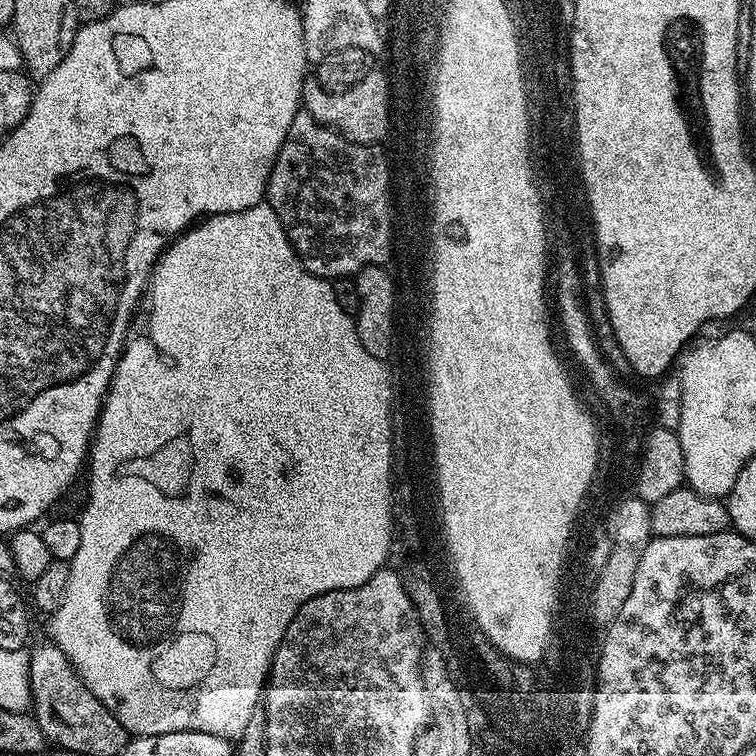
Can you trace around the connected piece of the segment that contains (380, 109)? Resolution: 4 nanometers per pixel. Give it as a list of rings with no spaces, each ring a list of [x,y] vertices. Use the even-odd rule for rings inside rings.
[[[365,71],[349,88],[341,92],[324,92],[318,81],[305,79],[300,92],[303,111],[309,112],[320,124],[352,141],[353,144],[379,145],[384,135],[390,132],[390,89],[389,80],[383,71]]]

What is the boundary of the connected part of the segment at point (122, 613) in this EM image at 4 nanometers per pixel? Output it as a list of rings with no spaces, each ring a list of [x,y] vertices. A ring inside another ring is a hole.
[[[261,202],[261,203],[258,203],[258,204],[255,204],[255,205],[254,205],[254,206],[250,206],[250,207],[249,207],[249,208],[247,208],[247,209],[246,209],[246,210],[238,210],[238,211],[237,211],[237,212],[223,212],[223,213],[222,213],[222,214],[218,214],[218,215],[217,215],[217,216],[209,216],[209,217],[207,217],[207,218],[204,218],[204,219],[201,219],[201,220],[200,220],[200,221],[199,221],[199,223],[197,223],[197,224],[196,224],[196,225],[195,225],[195,226],[192,226],[192,227],[189,227],[189,228],[188,228],[188,229],[187,229],[187,231],[185,231],[185,232],[184,232],[184,233],[183,233],[183,234],[181,234],[181,235],[179,235],[179,236],[177,236],[177,237],[176,237],[176,239],[175,239],[175,240],[173,240],[173,241],[172,241],[172,243],[171,243],[171,244],[169,244],[169,245],[168,245],[168,247],[167,247],[167,248],[165,248],[165,250],[164,250],[164,252],[163,252],[163,254],[162,254],[162,255],[160,255],[160,258],[159,258],[159,260],[157,260],[157,261],[156,261],[156,266],[155,266],[155,268],[153,268],[153,269],[152,269],[152,275],[151,275],[151,277],[150,277],[150,292],[151,292],[151,288],[152,288],[152,309],[150,309],[150,310],[149,310],[149,312],[148,312],[148,329],[146,329],[146,330],[145,330],[145,332],[144,332],[144,336],[140,336],[140,337],[138,337],[138,338],[137,338],[137,340],[132,340],[132,339],[129,339],[129,340],[128,340],[128,341],[127,341],[127,344],[126,344],[126,347],[125,347],[125,349],[124,349],[124,351],[123,351],[123,352],[121,352],[121,354],[120,354],[120,361],[119,361],[119,362],[117,362],[117,364],[116,364],[116,373],[115,373],[115,374],[114,374],[114,375],[113,375],[113,376],[112,376],[112,382],[111,382],[111,384],[109,384],[109,386],[108,386],[108,395],[107,395],[107,396],[105,396],[105,397],[104,397],[104,406],[103,406],[103,408],[101,408],[101,410],[100,410],[100,418],[99,418],[99,421],[98,421],[98,423],[97,423],[97,425],[96,425],[96,427],[95,427],[95,429],[94,429],[94,439],[93,439],[93,440],[92,440],[92,441],[91,441],[91,444],[90,444],[90,468],[91,468],[91,464],[92,464],[92,473],[90,473],[90,474],[89,474],[89,476],[88,476],[88,505],[86,505],[86,506],[85,506],[85,508],[84,508],[84,513],[82,513],[82,514],[80,514],[80,513],[79,513],[79,516],[78,516],[78,519],[79,519],[79,522],[80,522],[80,533],[81,533],[81,534],[82,534],[82,542],[78,542],[78,554],[74,554],[74,558],[73,558],[73,559],[72,559],[72,560],[71,560],[71,562],[70,562],[70,563],[69,563],[69,566],[68,566],[68,581],[67,581],[67,582],[66,582],[66,590],[65,590],[65,591],[64,591],[64,597],[63,597],[63,598],[62,598],[62,602],[61,602],[61,603],[60,603],[60,604],[59,604],[59,606],[57,606],[57,607],[56,607],[56,608],[55,608],[55,610],[53,610],[53,612],[52,612],[52,613],[50,613],[50,615],[49,615],[49,616],[48,616],[48,617],[47,617],[47,620],[48,620],[48,632],[49,632],[49,634],[50,634],[50,635],[52,635],[52,636],[49,636],[49,637],[50,637],[50,640],[51,640],[51,643],[53,643],[53,644],[55,644],[55,645],[56,645],[56,647],[57,647],[57,648],[59,648],[59,649],[60,649],[60,651],[61,651],[61,652],[63,652],[63,653],[64,653],[64,656],[65,656],[65,658],[67,658],[67,660],[68,660],[68,662],[69,662],[69,664],[71,664],[71,666],[72,666],[72,669],[73,669],[73,670],[74,670],[74,671],[75,671],[75,672],[76,672],[76,673],[78,673],[78,674],[79,674],[79,676],[80,676],[80,680],[81,680],[81,682],[83,682],[83,683],[84,683],[84,685],[85,685],[85,686],[86,686],[86,687],[88,687],[88,689],[89,689],[89,690],[90,690],[90,691],[91,691],[91,692],[92,692],[92,693],[93,693],[93,694],[94,694],[94,698],[98,698],[98,699],[99,699],[99,700],[101,700],[101,701],[102,701],[102,703],[104,703],[104,705],[105,705],[105,706],[106,706],[106,707],[108,707],[108,708],[109,708],[109,710],[111,710],[111,711],[112,711],[112,713],[114,713],[114,714],[115,714],[115,715],[116,715],[116,717],[117,717],[117,718],[118,718],[118,722],[119,722],[119,723],[120,723],[120,725],[122,725],[122,727],[124,727],[124,729],[125,729],[125,730],[126,730],[126,731],[128,731],[128,732],[129,732],[129,733],[130,733],[130,734],[131,734],[131,735],[132,735],[132,736],[133,736],[133,737],[138,737],[138,736],[161,736],[161,735],[162,735],[162,734],[170,734],[170,733],[171,733],[171,732],[201,732],[201,733],[202,733],[202,734],[216,734],[216,735],[217,735],[217,736],[218,736],[218,738],[226,738],[226,739],[227,739],[227,740],[231,740],[231,741],[233,741],[233,742],[236,742],[236,741],[239,741],[239,740],[240,740],[240,739],[241,739],[241,737],[243,737],[243,736],[244,736],[244,735],[245,735],[245,733],[247,733],[247,732],[244,732],[244,731],[246,731],[246,730],[247,730],[247,728],[248,728],[248,723],[250,723],[250,722],[251,722],[251,720],[252,720],[252,715],[254,715],[254,714],[255,714],[255,712],[258,712],[258,705],[259,705],[259,704],[260,704],[260,703],[261,703],[261,700],[262,700],[262,693],[263,693],[263,692],[264,692],[264,691],[265,691],[265,688],[266,688],[266,681],[267,681],[267,679],[268,679],[268,673],[269,673],[269,671],[270,671],[270,669],[271,669],[271,666],[272,666],[272,658],[273,658],[273,656],[274,656],[274,654],[275,654],[275,653],[276,653],[276,648],[277,648],[277,647],[278,647],[278,645],[280,645],[280,643],[282,643],[282,642],[283,642],[283,641],[284,641],[284,635],[285,635],[285,634],[286,634],[286,630],[287,630],[287,629],[288,629],[288,627],[289,627],[289,626],[290,626],[290,622],[291,622],[291,621],[290,621],[290,619],[289,619],[289,616],[290,616],[290,615],[291,615],[291,614],[292,614],[292,612],[294,612],[294,614],[296,614],[296,616],[297,616],[297,618],[298,618],[298,617],[300,617],[300,615],[302,615],[302,613],[303,613],[303,611],[304,611],[304,608],[306,608],[306,607],[307,607],[307,606],[308,606],[308,604],[311,604],[311,603],[313,603],[313,602],[315,602],[315,600],[321,600],[321,598],[322,598],[322,597],[324,597],[324,596],[325,596],[325,594],[327,594],[327,592],[325,592],[325,591],[324,591],[324,532],[320,532],[320,530],[322,530],[322,528],[324,528],[324,488],[340,488],[340,476],[348,476],[348,472],[344,472],[344,464],[364,464],[364,460],[380,460],[380,461],[381,461],[381,462],[386,462],[386,461],[388,461],[388,376],[386,376],[386,375],[385,375],[385,374],[384,374],[384,370],[385,370],[385,368],[386,368],[386,367],[387,367],[387,366],[388,366],[388,365],[387,365],[387,363],[385,363],[385,361],[382,361],[382,360],[379,360],[379,359],[378,359],[378,358],[374,358],[374,354],[370,354],[370,350],[366,350],[366,349],[365,349],[365,348],[364,348],[364,347],[363,347],[363,346],[362,346],[362,342],[361,342],[361,341],[360,341],[360,339],[359,339],[359,338],[358,338],[358,334],[357,334],[357,333],[356,333],[356,321],[355,321],[355,319],[353,319],[353,317],[350,317],[350,316],[347,316],[347,315],[346,315],[346,314],[345,314],[345,311],[344,311],[344,310],[342,310],[342,306],[338,306],[338,300],[337,300],[337,299],[336,299],[336,298],[334,298],[334,292],[333,292],[333,290],[332,290],[332,286],[331,286],[331,283],[329,283],[329,281],[328,281],[328,280],[327,280],[327,279],[325,279],[325,277],[322,277],[322,276],[315,276],[315,275],[314,275],[314,274],[310,274],[310,273],[309,273],[309,272],[308,272],[308,271],[306,271],[306,269],[304,269],[304,267],[303,267],[303,266],[302,266],[302,262],[301,262],[301,261],[300,261],[300,260],[299,260],[299,259],[298,259],[298,257],[297,257],[297,256],[296,256],[296,252],[295,252],[295,251],[294,251],[294,249],[293,249],[293,248],[292,248],[292,244],[291,244],[291,243],[290,243],[290,241],[288,241],[288,235],[287,235],[287,234],[286,234],[286,232],[285,232],[285,230],[284,230],[284,227],[283,227],[283,226],[282,226],[282,222],[281,222],[281,221],[280,221],[280,219],[279,219],[279,218],[278,218],[278,214],[274,214],[274,210],[273,210],[273,209],[272,209],[272,207],[271,207],[271,206],[270,206],[270,205],[269,205],[269,204],[268,204],[268,203],[267,203],[267,202]],[[316,472],[320,472],[320,478],[318,478],[318,480],[315,480],[315,476],[316,476]]]

